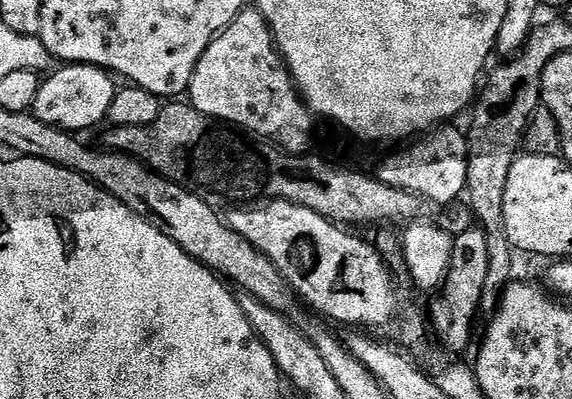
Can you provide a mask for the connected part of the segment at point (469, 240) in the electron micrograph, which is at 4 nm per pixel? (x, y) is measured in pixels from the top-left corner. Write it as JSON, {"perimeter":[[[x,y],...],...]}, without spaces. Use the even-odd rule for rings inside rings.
{"perimeter":[[[473,228],[455,235],[452,240],[452,255],[448,265],[448,275],[444,278],[436,303],[432,306],[430,330],[440,337],[440,342],[448,350],[464,350],[472,338],[472,325],[481,313],[480,301],[486,285],[489,249],[486,236],[480,228]]]}

